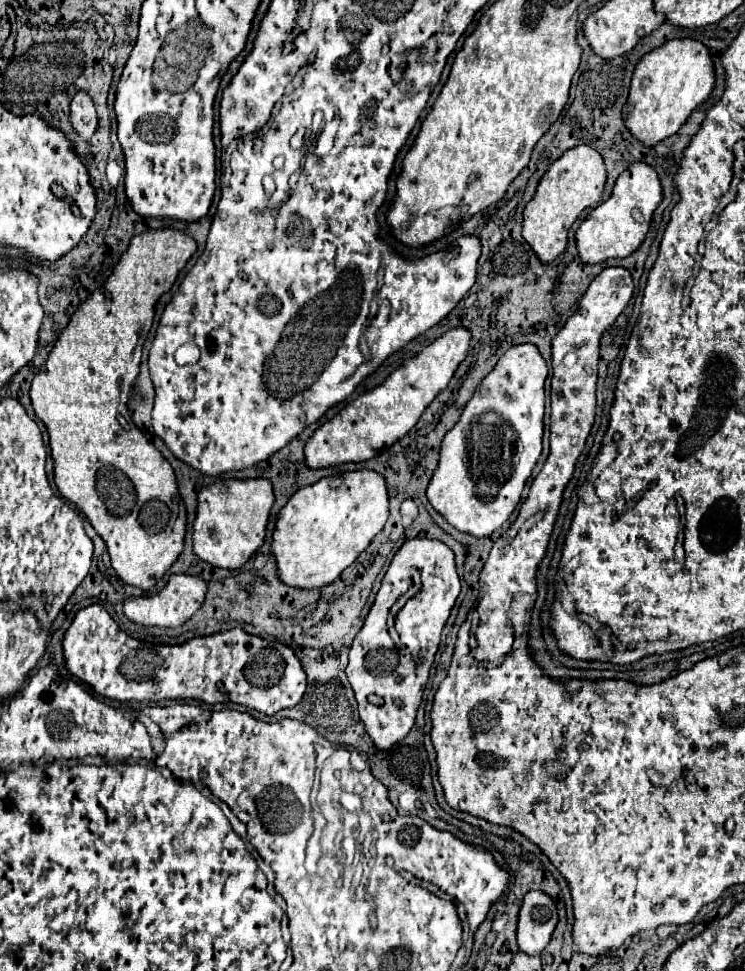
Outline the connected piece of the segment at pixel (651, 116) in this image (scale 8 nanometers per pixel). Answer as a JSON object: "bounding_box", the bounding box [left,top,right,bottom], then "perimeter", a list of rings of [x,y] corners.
{"bounding_box":[623,38,715,146],"perimeter":[[[675,38],[645,54],[633,72],[627,104],[623,106],[625,126],[645,146],[653,146],[673,136],[689,114],[711,94],[715,70],[709,50],[691,38]]]}

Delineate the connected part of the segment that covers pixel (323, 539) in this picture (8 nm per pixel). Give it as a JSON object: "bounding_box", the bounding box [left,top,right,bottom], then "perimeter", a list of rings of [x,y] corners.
{"bounding_box":[271,472,389,588],"perimeter":[[[345,472],[297,490],[277,512],[271,550],[281,582],[293,588],[323,588],[339,578],[381,532],[389,518],[385,478],[377,472]]]}

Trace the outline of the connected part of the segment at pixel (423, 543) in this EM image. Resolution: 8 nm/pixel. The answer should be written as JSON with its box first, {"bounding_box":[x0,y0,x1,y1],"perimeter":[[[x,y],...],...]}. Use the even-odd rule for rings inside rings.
{"bounding_box":[345,538,461,750],"perimeter":[[[431,538],[405,540],[383,578],[363,628],[351,644],[349,664],[345,670],[355,692],[365,730],[377,748],[389,750],[413,728],[415,712],[421,704],[423,688],[427,684],[429,670],[441,640],[441,630],[459,592],[461,582],[455,570],[453,552],[443,542]],[[411,568],[421,574],[423,588],[397,614],[395,630],[399,638],[395,640],[387,630],[387,614],[389,608],[411,588]]]}

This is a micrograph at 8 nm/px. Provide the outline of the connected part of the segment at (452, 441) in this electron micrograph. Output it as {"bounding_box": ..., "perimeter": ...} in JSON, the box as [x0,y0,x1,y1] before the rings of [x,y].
{"bounding_box":[427,344,547,538],"perimeter":[[[519,344],[511,346],[495,364],[495,368],[483,378],[477,386],[473,398],[463,408],[459,422],[453,430],[447,432],[439,452],[439,464],[427,486],[427,498],[431,506],[459,532],[467,532],[475,538],[489,536],[515,510],[521,490],[525,488],[527,478],[541,454],[541,436],[543,436],[543,406],[545,406],[545,384],[547,366],[537,346]]]}

